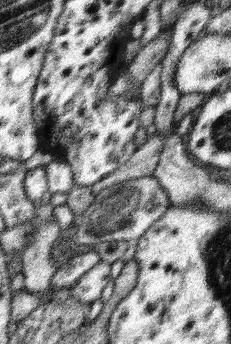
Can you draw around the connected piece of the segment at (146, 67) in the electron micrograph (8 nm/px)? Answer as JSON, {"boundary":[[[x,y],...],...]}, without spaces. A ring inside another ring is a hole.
{"boundary":[[[173,27],[150,42],[146,48],[140,50],[138,57],[129,67],[129,76],[134,83],[143,83],[158,64],[163,64],[167,58],[173,41]]]}

